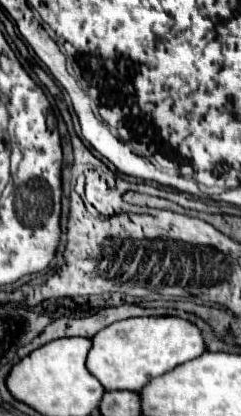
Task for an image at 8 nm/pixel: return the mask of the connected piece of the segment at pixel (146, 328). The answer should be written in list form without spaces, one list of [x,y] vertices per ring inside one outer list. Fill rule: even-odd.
[[[141,316],[125,318],[105,326],[91,338],[87,370],[105,386],[105,390],[139,392],[151,378],[157,378],[175,366],[193,360],[205,352],[203,336],[197,326],[177,316]]]

